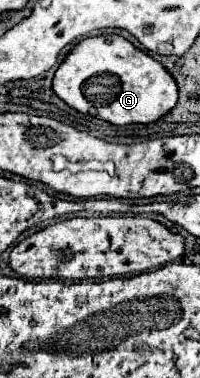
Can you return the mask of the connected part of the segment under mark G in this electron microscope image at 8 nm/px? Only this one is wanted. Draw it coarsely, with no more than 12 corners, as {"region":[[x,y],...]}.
{"region":[[119,34],[81,40],[53,90],[117,126],[155,122],[177,84]]}

